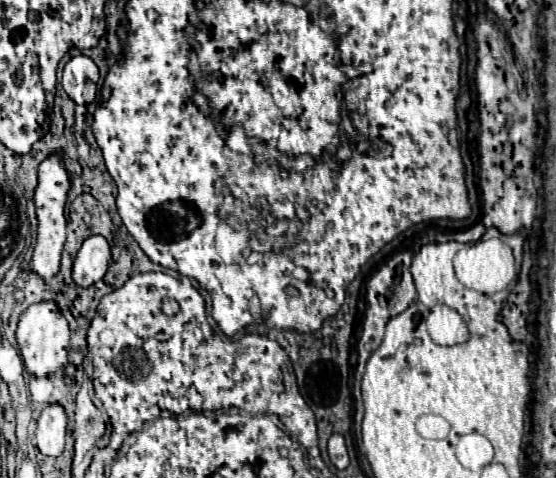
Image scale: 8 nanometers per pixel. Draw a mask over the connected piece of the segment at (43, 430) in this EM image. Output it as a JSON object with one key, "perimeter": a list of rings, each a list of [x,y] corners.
{"perimeter":[[[51,403],[37,419],[37,447],[43,455],[57,457],[63,453],[67,433],[67,415],[59,403]]]}

